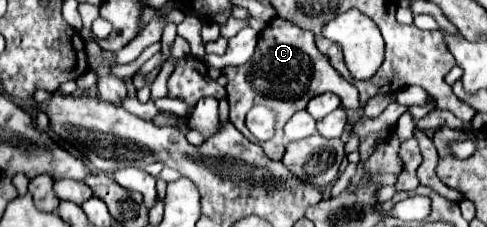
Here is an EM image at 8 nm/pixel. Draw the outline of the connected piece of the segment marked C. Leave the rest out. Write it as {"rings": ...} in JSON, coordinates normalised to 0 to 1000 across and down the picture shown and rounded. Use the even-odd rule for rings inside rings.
{"rings":[[[561,79],[556,97],[548,97],[548,115],[532,141],[532,185],[528,185],[524,238],[511,273],[503,273],[499,291],[462,291],[454,308],[454,326],[462,326],[470,352],[466,414],[470,414],[470,467],[474,467],[474,493],[470,493],[474,546],[499,599],[507,599],[515,626],[536,634],[540,670],[561,705],[577,705],[581,670],[585,670],[585,590],[581,590],[585,537],[610,485],[622,485],[643,423],[663,414],[663,405],[684,405],[696,423],[708,485],[741,476],[733,388],[684,308],[676,264],[651,220],[643,150],[630,132],[618,132],[614,115],[606,115],[602,97],[593,97],[585,79]],[[524,458],[544,458],[548,476],[556,476],[569,502],[565,599],[548,626],[532,626],[503,564],[503,502]]]}

